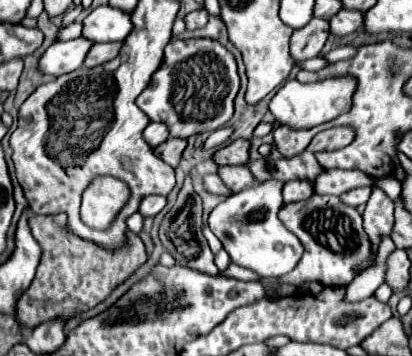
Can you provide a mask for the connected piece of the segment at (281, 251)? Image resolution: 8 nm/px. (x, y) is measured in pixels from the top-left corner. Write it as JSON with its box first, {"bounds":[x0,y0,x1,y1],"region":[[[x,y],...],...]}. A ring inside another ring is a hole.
{"bounds":[208,180,304,276],"region":[[[276,180],[252,184],[242,192],[228,196],[208,216],[208,228],[220,238],[232,262],[256,272],[258,276],[288,274],[290,270],[294,270],[304,252],[300,240],[290,230],[286,230],[286,226],[278,218],[282,204],[282,186],[284,184]]]}

